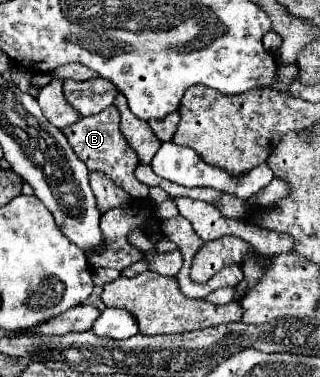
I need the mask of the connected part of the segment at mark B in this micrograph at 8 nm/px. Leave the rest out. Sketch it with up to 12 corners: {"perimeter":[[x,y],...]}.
{"perimeter":[[115,105],[63,133],[89,171],[105,173],[133,199],[149,187],[119,131]]}

